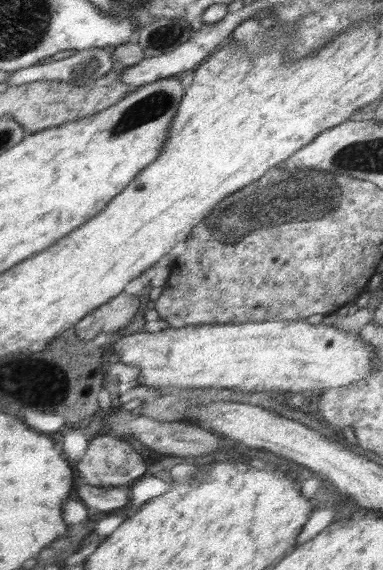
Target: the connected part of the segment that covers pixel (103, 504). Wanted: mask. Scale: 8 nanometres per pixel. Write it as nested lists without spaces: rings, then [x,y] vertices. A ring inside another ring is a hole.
[[[81,485],[76,488],[78,498],[90,508],[96,508],[100,512],[112,512],[127,508],[131,498],[131,487],[129,486],[92,486]]]

